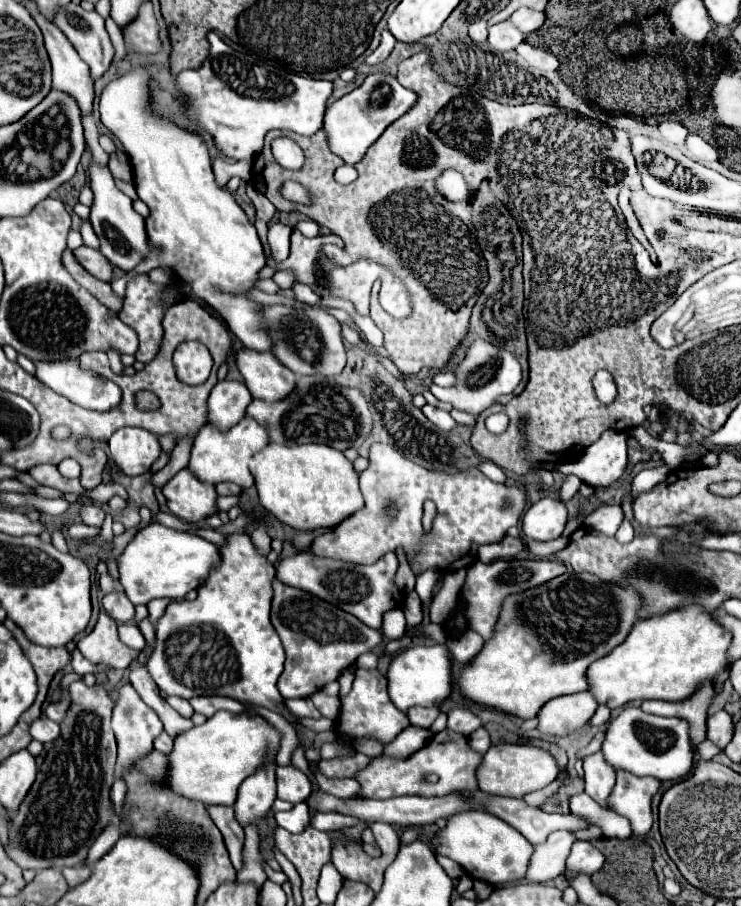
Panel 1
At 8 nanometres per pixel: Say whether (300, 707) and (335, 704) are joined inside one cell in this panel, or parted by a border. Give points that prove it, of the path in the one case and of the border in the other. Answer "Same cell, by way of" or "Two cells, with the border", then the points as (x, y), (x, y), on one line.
Two cells, with the border (309, 697), (310, 700), (312, 700), (312, 702), (314, 703), (314, 706), (322, 715), (322, 717)

